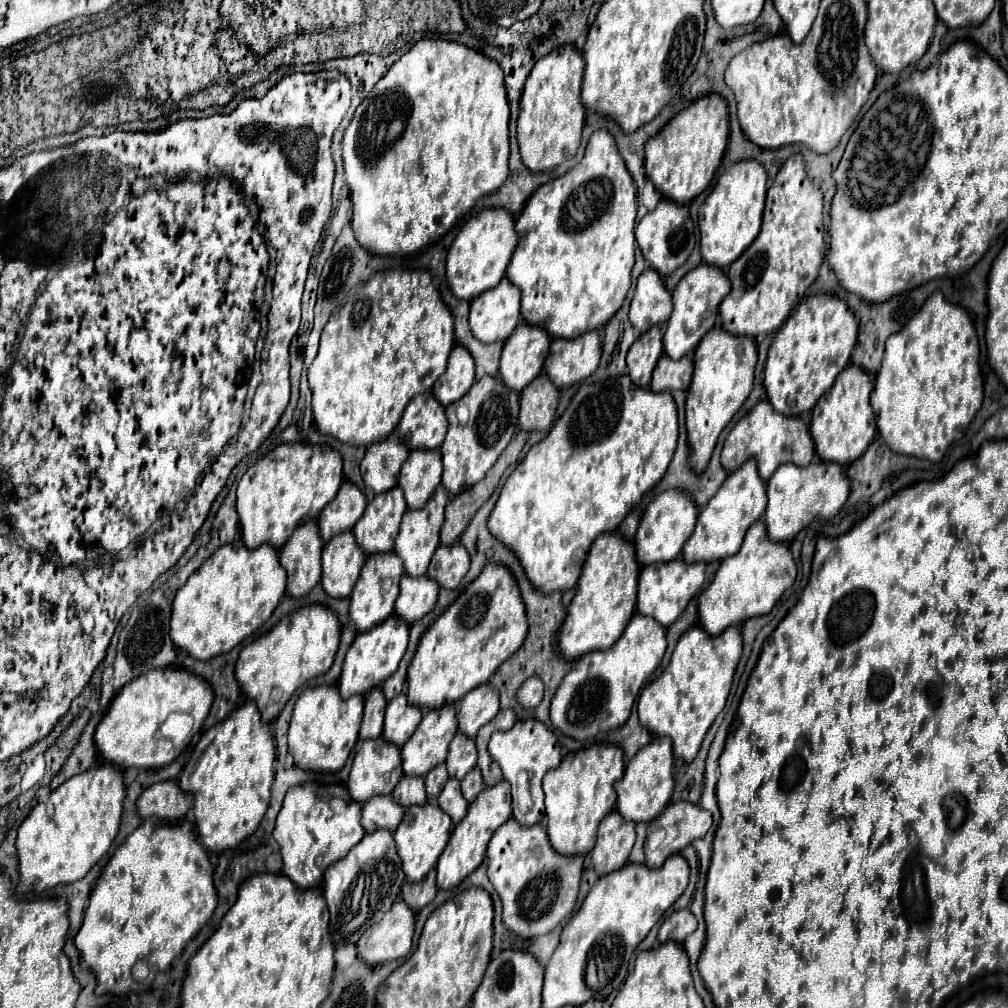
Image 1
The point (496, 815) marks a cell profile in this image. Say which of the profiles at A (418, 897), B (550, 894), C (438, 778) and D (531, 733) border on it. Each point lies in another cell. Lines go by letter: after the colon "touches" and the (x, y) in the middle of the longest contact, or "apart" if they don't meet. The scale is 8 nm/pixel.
A: touches (435, 879)
B: touches (497, 828)
C: apart
D: touches (511, 796)

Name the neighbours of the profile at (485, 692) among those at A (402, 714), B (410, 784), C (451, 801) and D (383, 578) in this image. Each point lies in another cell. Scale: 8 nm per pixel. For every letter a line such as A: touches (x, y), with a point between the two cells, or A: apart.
A: apart
B: apart
C: apart
D: apart

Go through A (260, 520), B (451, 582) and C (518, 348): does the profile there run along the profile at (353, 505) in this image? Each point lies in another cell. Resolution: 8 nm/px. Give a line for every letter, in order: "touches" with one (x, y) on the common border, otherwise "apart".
A: touches (331, 500)
B: apart
C: apart

